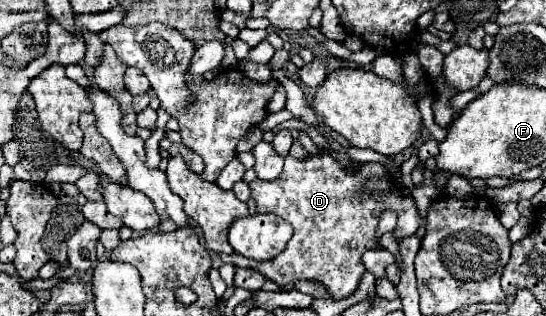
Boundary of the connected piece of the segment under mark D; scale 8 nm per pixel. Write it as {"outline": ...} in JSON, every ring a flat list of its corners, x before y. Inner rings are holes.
{"outline":[[329,152,309,154,303,160,287,154,285,168,279,178,271,182,253,180,249,186,257,212,271,212,287,220,293,226,293,238,279,256,267,262,251,260,237,252,231,256,223,254,221,260,259,270,265,278,279,286,287,286,297,280,319,280,327,286,335,300,347,298,359,286,359,280,365,274,365,266,361,262,363,252,377,246,383,248,377,224,385,210,393,210,397,214,397,228,393,230,393,238,397,242,413,236,421,224,413,196,403,196,401,186,379,162,351,162,351,168,345,168]]}

